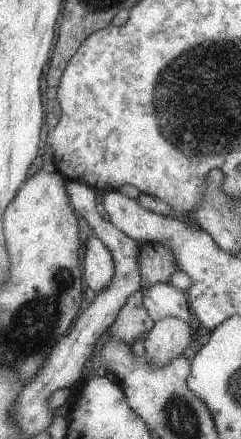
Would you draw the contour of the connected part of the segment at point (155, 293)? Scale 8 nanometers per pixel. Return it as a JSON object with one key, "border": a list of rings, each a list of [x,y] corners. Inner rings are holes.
{"border":[[[156,283],[150,284],[148,288],[140,288],[140,292],[142,292],[142,304],[154,323],[168,317],[186,322],[191,319],[185,291],[168,283]]]}

